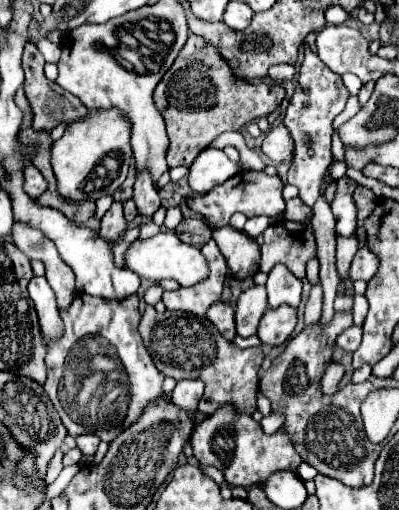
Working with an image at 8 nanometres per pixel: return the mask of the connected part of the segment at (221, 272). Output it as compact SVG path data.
M209 240L201 252L207 260L209 276L191 288L163 292L163 302L165 302L167 310L185 310L185 312L195 312L197 316L203 316L207 312L207 308L221 298L223 280L227 274L225 258L221 256L221 252L213 240Z

